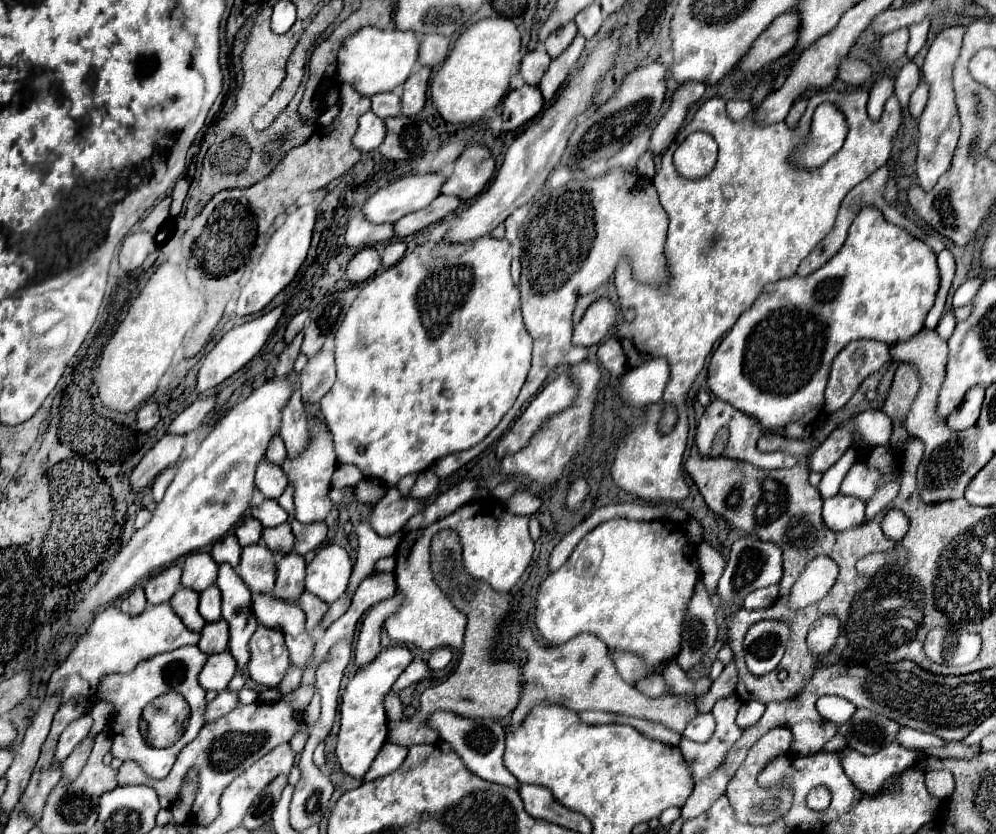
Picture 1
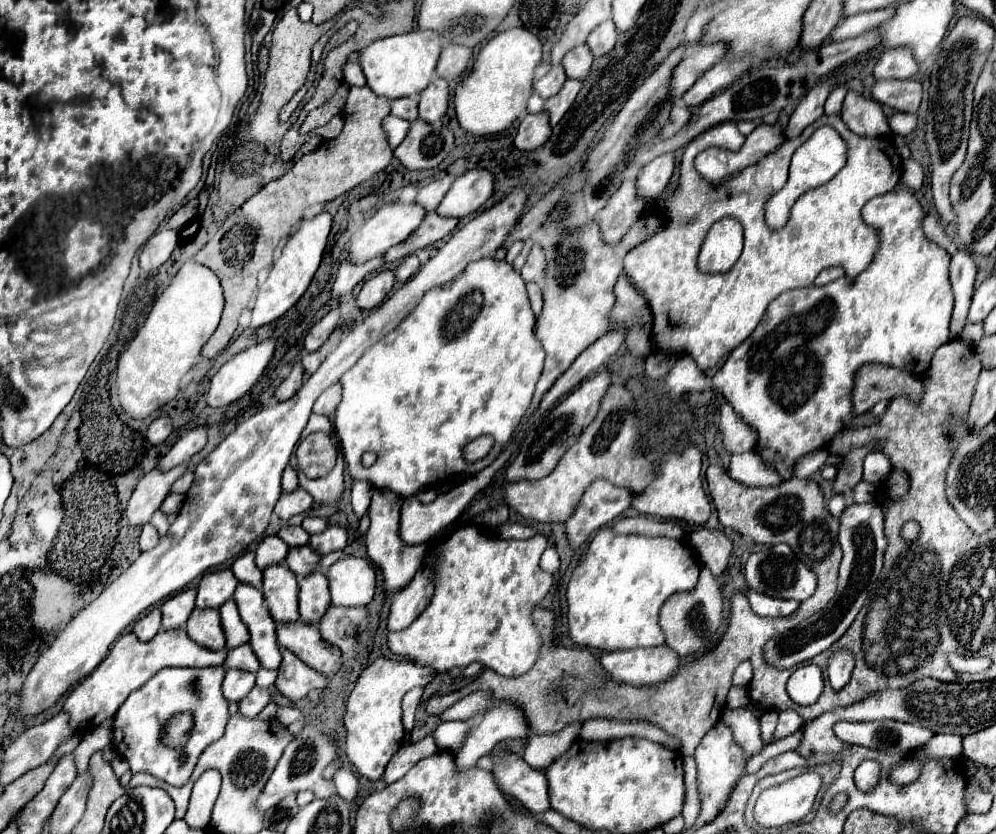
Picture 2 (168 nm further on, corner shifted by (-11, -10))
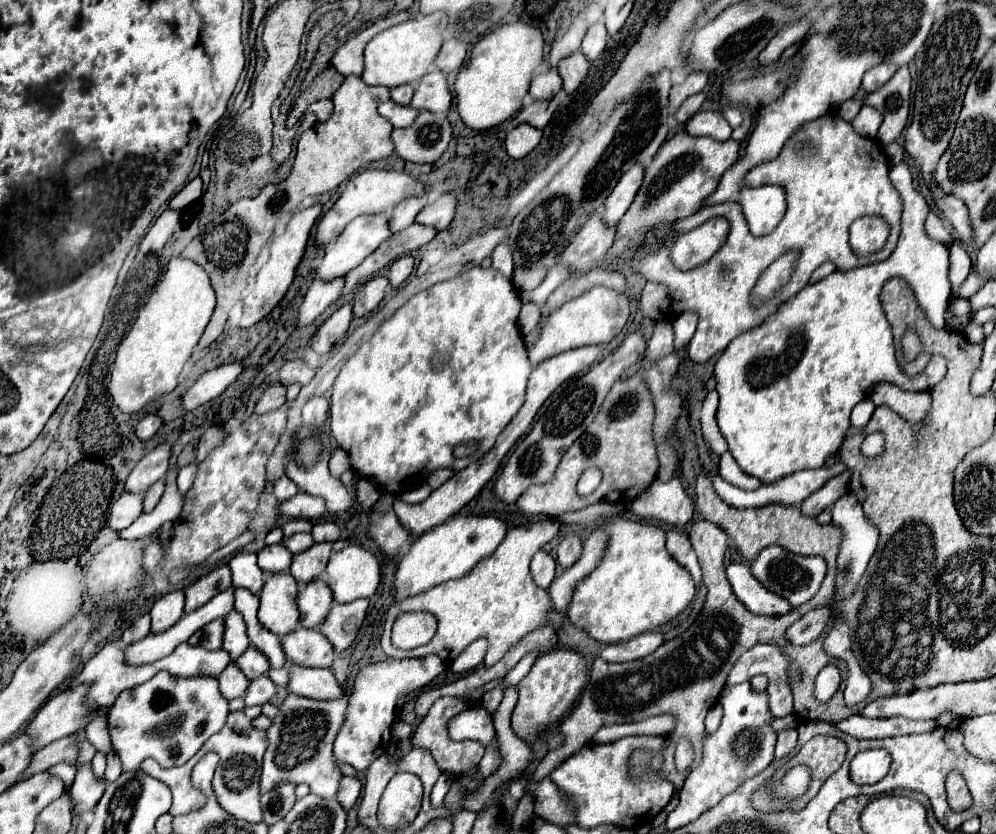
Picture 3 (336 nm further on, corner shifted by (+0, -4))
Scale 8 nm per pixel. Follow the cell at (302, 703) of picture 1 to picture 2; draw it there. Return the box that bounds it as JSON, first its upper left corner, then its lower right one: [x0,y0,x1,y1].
[276,706,302,726]

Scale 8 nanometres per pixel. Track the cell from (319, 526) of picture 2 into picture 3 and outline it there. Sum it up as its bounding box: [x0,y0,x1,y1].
[283,518,313,534]

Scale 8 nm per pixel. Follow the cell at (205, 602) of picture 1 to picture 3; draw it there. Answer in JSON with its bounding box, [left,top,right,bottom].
[223,610,249,658]

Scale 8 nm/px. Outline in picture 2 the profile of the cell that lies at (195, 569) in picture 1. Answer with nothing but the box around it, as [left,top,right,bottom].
[196,568,238,610]

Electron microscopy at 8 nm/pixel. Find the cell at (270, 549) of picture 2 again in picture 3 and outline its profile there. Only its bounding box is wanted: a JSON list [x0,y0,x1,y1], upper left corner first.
[257,544,291,572]

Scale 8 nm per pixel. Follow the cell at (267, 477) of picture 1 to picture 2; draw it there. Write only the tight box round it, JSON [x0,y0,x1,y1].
[274,488,314,522]

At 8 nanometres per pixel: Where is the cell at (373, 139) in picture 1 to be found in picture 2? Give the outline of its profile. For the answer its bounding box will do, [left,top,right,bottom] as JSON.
[382,114,412,148]

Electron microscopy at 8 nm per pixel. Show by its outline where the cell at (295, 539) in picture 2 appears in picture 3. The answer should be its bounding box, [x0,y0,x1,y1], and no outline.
[283,532,313,554]

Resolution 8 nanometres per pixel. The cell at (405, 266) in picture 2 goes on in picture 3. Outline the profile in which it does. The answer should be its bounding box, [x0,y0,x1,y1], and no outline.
[389,256,413,288]

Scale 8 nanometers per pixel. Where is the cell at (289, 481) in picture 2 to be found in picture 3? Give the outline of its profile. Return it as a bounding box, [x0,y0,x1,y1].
[273,474,299,500]

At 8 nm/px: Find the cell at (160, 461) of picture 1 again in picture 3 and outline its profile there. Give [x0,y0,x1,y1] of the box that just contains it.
[107,490,145,530]

